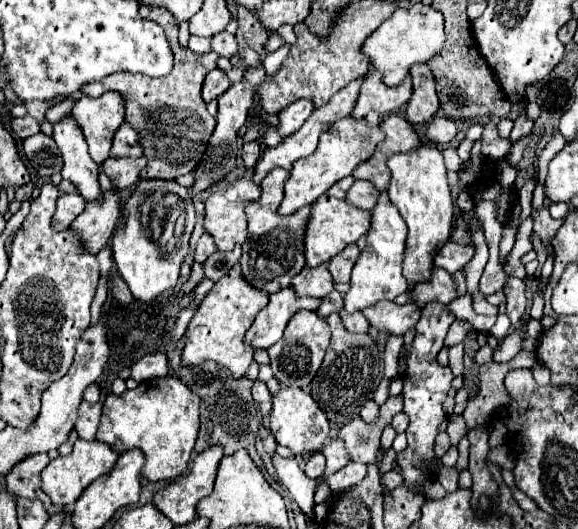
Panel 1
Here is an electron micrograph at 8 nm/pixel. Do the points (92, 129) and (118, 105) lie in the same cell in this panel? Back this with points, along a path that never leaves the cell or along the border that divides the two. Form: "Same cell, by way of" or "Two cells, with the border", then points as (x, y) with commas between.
Same cell, by way of (105, 113)

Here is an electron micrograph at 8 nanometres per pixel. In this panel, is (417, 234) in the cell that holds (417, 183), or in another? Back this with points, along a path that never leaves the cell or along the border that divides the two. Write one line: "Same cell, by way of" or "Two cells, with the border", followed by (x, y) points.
Same cell, by way of (432, 205)

